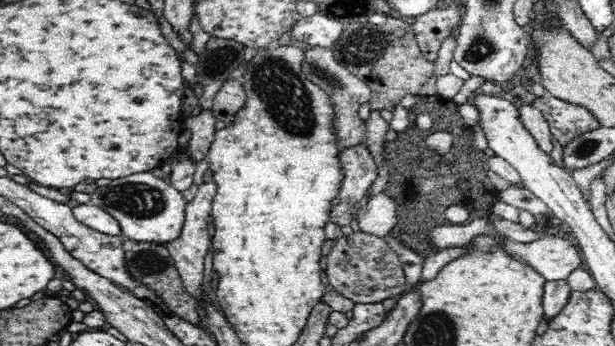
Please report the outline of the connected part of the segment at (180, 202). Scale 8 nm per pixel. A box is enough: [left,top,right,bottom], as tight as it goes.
[90,171,187,243]

